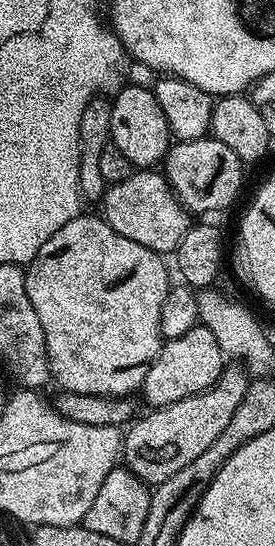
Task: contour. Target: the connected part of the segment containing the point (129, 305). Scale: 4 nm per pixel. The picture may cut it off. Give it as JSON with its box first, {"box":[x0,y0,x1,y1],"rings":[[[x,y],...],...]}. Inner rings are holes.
{"box":[24,213,170,396],"rings":[[[87,213],[66,221],[66,225],[38,249],[36,258],[27,264],[24,273],[26,297],[30,297],[30,305],[34,305],[34,313],[38,313],[38,322],[46,337],[52,379],[60,382],[63,390],[131,396],[143,388],[148,364],[154,362],[162,346],[162,301],[166,301],[170,286],[168,267],[160,259],[163,258],[146,249],[146,245],[138,245],[138,241],[114,233],[99,214]]]}

